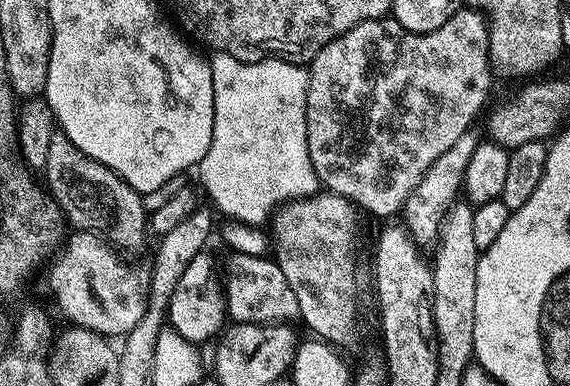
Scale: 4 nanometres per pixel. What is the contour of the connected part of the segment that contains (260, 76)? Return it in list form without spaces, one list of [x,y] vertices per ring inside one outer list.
[[[215,52],[210,55],[209,61],[215,113],[213,140],[209,144],[209,152],[205,152],[197,167],[197,173],[203,177],[203,186],[211,197],[210,205],[216,211],[219,209],[224,219],[242,222],[244,226],[262,227],[267,224],[263,222],[272,221],[273,215],[284,204],[310,198],[321,190],[319,178],[309,160],[307,143],[308,69],[298,61],[284,60],[278,56],[270,56],[260,62],[242,62],[229,54]]]

